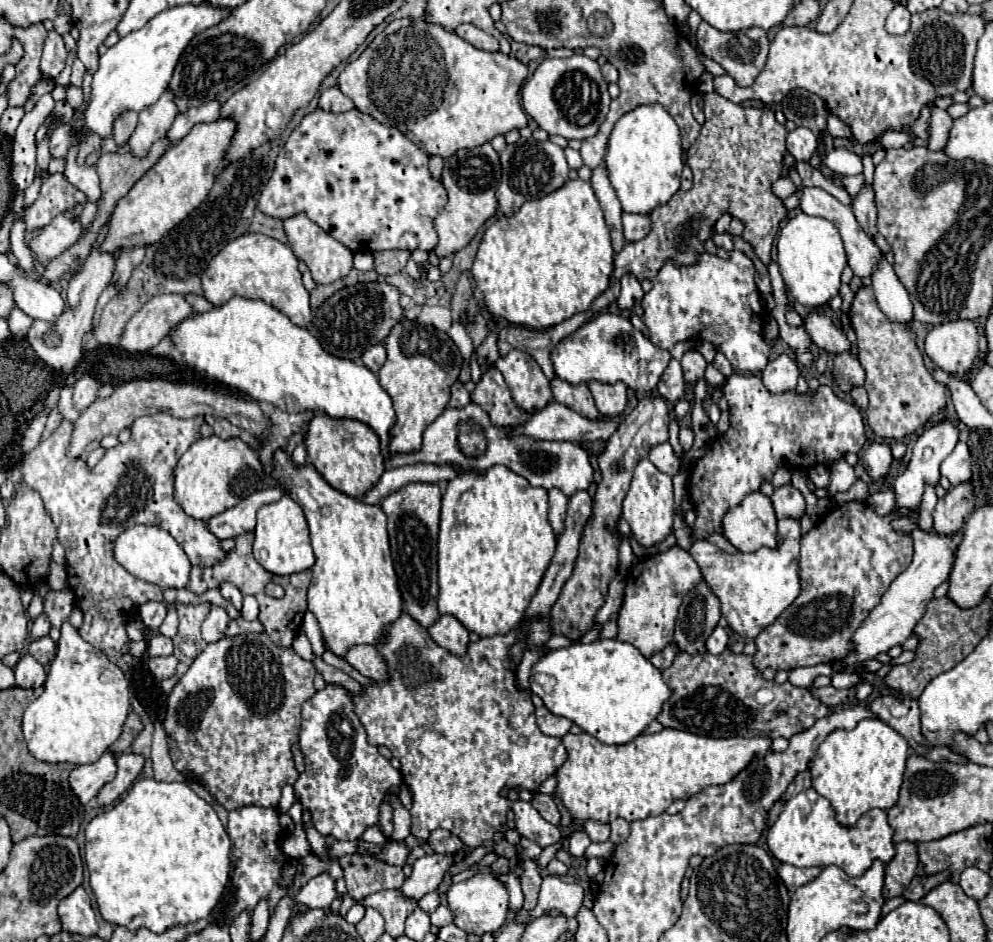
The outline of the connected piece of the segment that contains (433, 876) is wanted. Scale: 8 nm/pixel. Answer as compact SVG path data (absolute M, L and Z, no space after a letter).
M425 855L415 861L411 875L399 887L401 895L419 901L423 895L435 891L443 881L447 869L453 865L451 855Z

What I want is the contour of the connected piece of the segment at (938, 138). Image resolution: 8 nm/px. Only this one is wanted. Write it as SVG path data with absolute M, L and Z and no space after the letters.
M933 107L931 109L931 121L929 121L929 141L927 149L929 151L941 151L947 137L949 137L949 125L953 125L953 119L947 111Z

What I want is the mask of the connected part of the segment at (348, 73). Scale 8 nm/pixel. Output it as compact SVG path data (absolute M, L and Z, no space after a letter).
M423 17L419 19L395 19L391 21L381 33L377 33L377 37L369 43L369 47L359 55L359 59L351 61L343 73L339 75L339 89L355 103L355 107L361 113L371 115L373 119L377 119L381 125L385 127L395 127L399 131L403 131L415 145L419 145L427 155L439 155L443 159L447 159L449 155L457 153L459 149L471 149L477 145L483 145L485 141L491 141L495 135L505 135L511 129L521 129L527 127L527 113L521 105L521 85L527 79L527 65L523 65L519 59L503 55L503 53L487 53L481 51L477 47L473 47L471 43L467 43L465 39L461 39L455 31L447 31L443 25L437 23L429 23Z

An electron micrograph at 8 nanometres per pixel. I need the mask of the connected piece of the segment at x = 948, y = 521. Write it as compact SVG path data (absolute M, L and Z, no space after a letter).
M961 483L947 491L943 499L939 499L933 519L935 519L935 531L941 535L957 533L963 529L963 523L967 515L975 509L975 495L973 495L973 483Z

